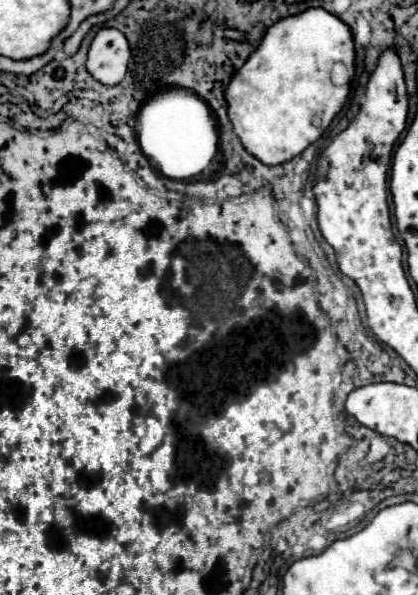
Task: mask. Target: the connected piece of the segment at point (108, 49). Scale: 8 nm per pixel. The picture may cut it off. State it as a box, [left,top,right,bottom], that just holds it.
[86,29,130,85]

